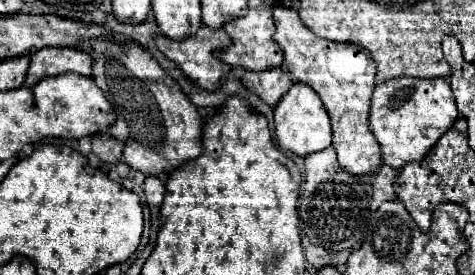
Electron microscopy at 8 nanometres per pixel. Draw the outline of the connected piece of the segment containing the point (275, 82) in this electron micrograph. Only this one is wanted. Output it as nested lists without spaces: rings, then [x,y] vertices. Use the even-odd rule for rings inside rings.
[[[235,69],[235,75],[249,91],[253,91],[263,103],[267,103],[271,107],[275,107],[279,103],[279,99],[293,85],[293,81],[289,79],[289,73],[283,69],[273,69],[273,71],[263,71],[263,73]]]

